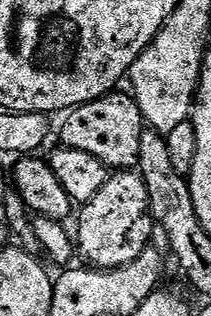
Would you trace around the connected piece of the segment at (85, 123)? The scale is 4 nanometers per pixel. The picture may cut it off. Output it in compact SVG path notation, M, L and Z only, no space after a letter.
M111 92L106 97L68 110L64 118L66 121L61 125L60 144L70 149L87 151L87 155L95 155L95 159L114 170L132 170L139 159L139 145L142 135L147 132L147 124L141 116L136 98L128 92L121 92Z

